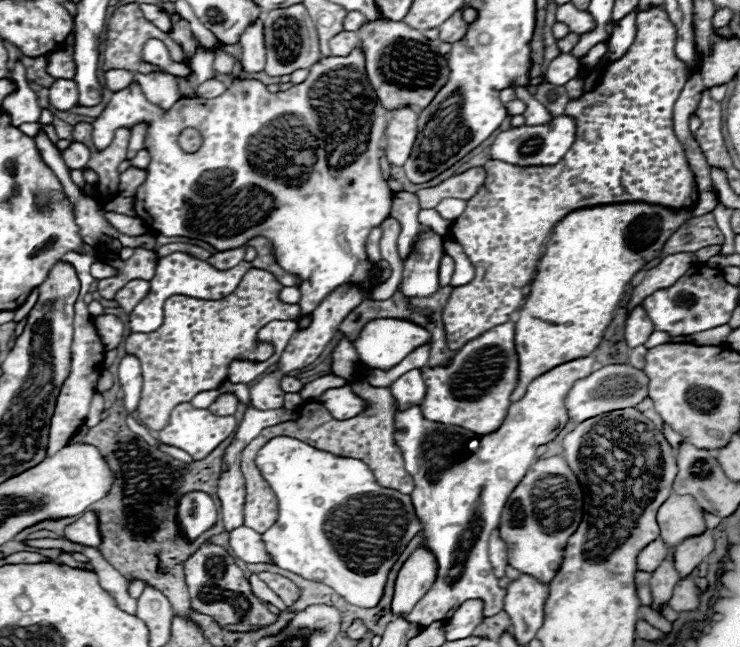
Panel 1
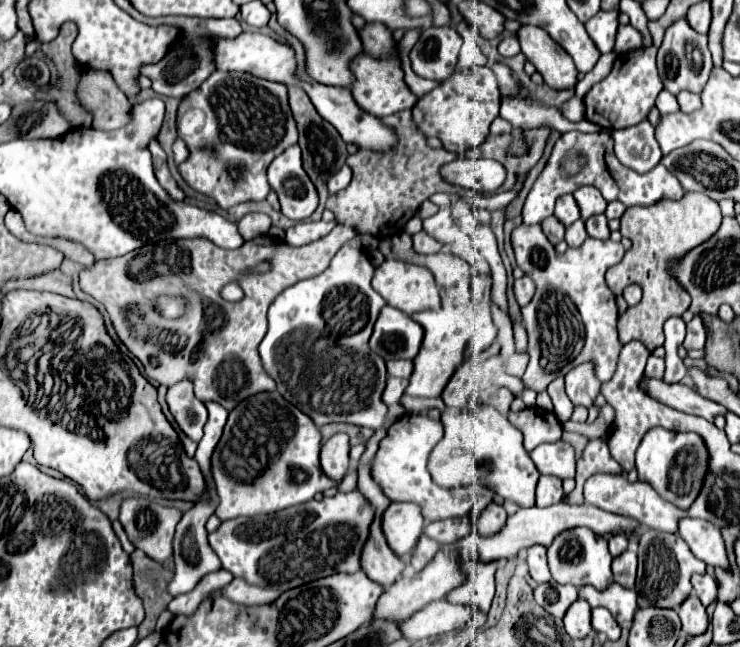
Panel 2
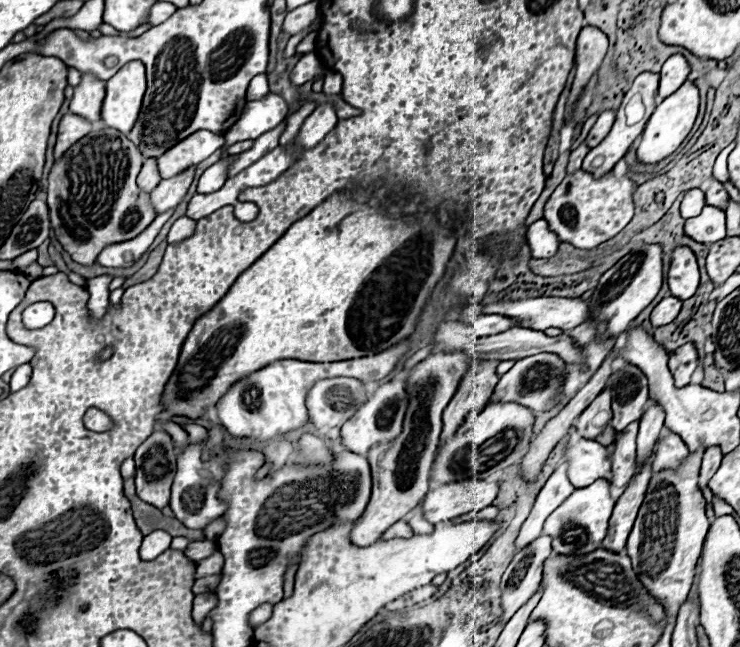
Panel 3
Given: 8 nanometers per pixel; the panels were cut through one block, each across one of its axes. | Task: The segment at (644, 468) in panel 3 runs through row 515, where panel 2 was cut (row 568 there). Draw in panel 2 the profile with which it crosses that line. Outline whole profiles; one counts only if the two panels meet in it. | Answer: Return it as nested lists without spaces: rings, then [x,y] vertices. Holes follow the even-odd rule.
[[[626,550],[622,556],[614,558],[612,562],[612,574],[614,574],[614,582],[618,582],[624,588],[634,588],[636,584],[636,552],[634,550]]]

